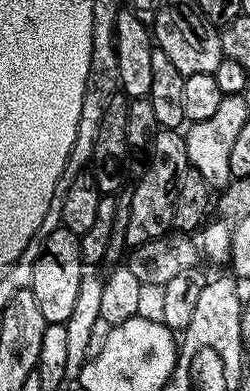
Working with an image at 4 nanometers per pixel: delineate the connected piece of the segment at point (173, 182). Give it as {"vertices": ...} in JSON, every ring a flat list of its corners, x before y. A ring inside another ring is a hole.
{"vertices":[[159,128,148,150,150,162,138,181,138,186,129,194,132,199,129,216,127,243,130,247,143,245,152,239,160,239,171,232,174,223,174,204,178,194,178,184,184,171,190,168,186,138,178,129]]}

